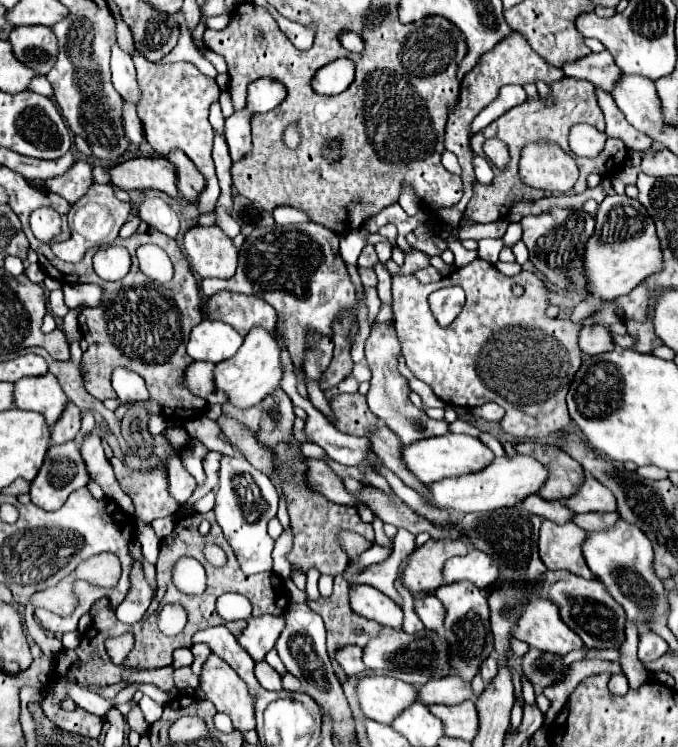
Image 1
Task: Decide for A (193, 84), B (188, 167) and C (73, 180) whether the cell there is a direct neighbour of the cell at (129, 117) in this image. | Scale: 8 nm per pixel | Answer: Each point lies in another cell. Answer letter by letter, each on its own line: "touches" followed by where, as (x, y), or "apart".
A: touches (141, 124)
B: apart
C: apart

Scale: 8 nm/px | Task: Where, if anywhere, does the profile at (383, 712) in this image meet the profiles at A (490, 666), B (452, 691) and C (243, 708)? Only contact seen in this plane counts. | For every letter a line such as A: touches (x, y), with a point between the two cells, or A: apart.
A: apart
B: touches (418, 693)
C: apart

